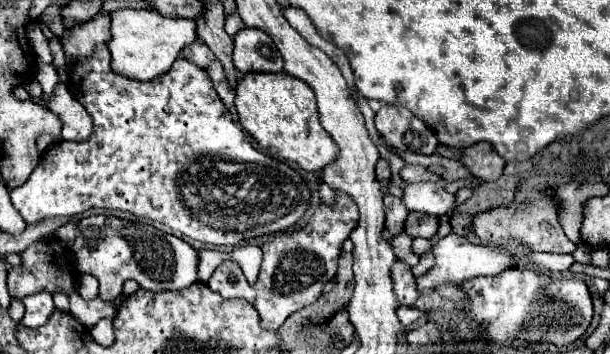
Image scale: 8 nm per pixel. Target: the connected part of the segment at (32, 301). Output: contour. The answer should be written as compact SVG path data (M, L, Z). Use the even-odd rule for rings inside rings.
M40 292L36 296L28 296L28 300L22 300L22 304L26 306L26 314L20 324L24 324L26 328L38 328L38 326L46 324L48 318L52 316L52 312L56 310L52 296L44 294L44 292Z

